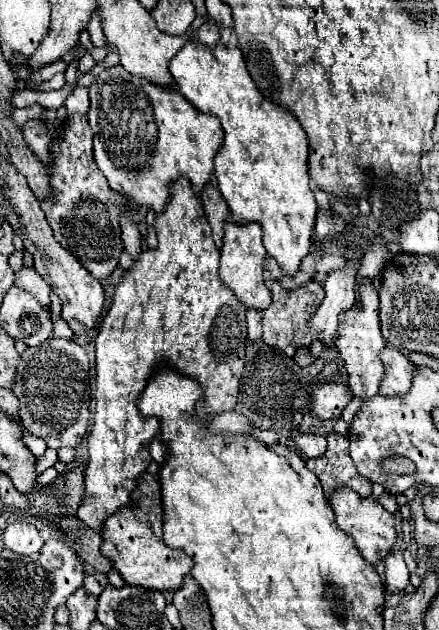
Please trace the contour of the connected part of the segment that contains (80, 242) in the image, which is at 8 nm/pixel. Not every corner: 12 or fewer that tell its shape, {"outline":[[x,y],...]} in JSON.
{"outline":[[82,115],[52,143],[56,241],[98,281],[124,249],[118,205]]}

